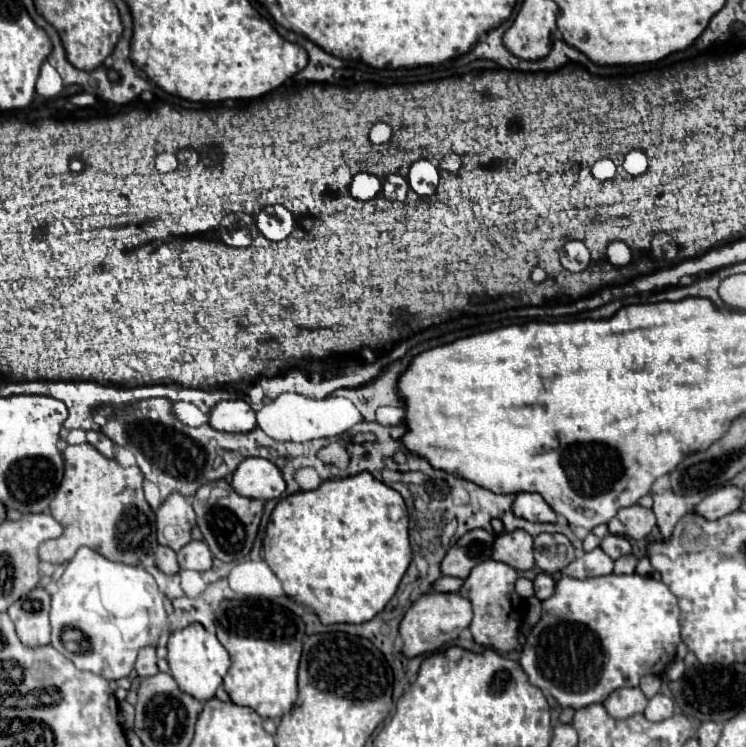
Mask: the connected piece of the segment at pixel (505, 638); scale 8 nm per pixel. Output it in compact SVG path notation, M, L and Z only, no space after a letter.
M482 561L464 581L460 595L470 599L474 607L474 619L470 623L470 631L474 641L484 647L494 647L496 651L512 651L520 643L520 623L524 619L524 601L514 591L514 581L518 579L518 571L502 561Z

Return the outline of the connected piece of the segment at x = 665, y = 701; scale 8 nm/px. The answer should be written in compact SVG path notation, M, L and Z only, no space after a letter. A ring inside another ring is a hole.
M662 693L654 695L644 709L644 717L648 721L664 721L664 719L672 717L672 713L674 713L674 703L670 697L666 697Z

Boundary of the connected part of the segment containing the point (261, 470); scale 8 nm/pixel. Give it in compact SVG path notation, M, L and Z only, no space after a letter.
M248 457L234 471L232 487L244 497L268 501L278 499L284 493L286 483L280 469L272 461L262 457Z

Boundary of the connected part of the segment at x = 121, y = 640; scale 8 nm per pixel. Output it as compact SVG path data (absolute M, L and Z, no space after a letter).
M82 547L66 563L62 577L56 581L56 593L52 595L52 647L68 657L78 669L102 675L106 679L128 677L134 669L138 651L146 645L156 645L160 631L166 625L166 611L162 605L162 593L156 581L144 567L130 567L104 559L100 553Z

